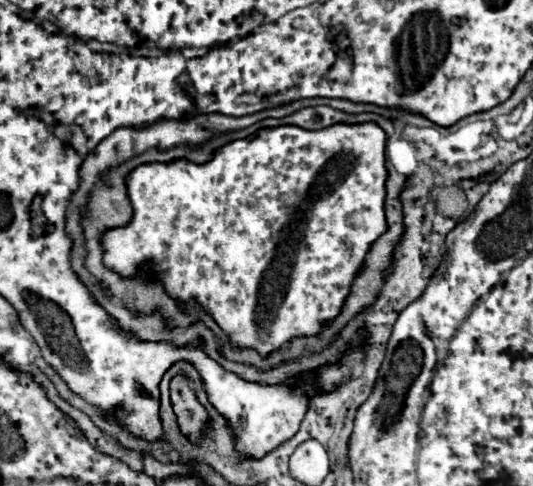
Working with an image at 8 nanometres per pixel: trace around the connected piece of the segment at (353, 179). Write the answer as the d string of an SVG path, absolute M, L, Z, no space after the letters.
M376 123L332 125L320 131L306 131L294 125L284 125L274 129L260 129L254 137L228 143L206 165L194 165L184 159L178 159L168 165L162 163L140 165L128 175L128 195L134 207L134 219L128 227L106 231L104 263L106 267L120 273L122 277L134 277L138 273L140 261L152 261L156 265L156 273L164 275L166 291L172 297L182 301L198 299L202 307L216 319L216 323L232 337L234 345L254 347L262 355L268 355L270 351L276 351L278 347L286 345L294 335L316 335L324 321L334 319L340 313L340 307L350 291L352 279L364 263L366 251L370 249L372 241L376 241L382 235L382 231L386 231L384 183L388 171L384 165L384 147L386 147L386 135Z

